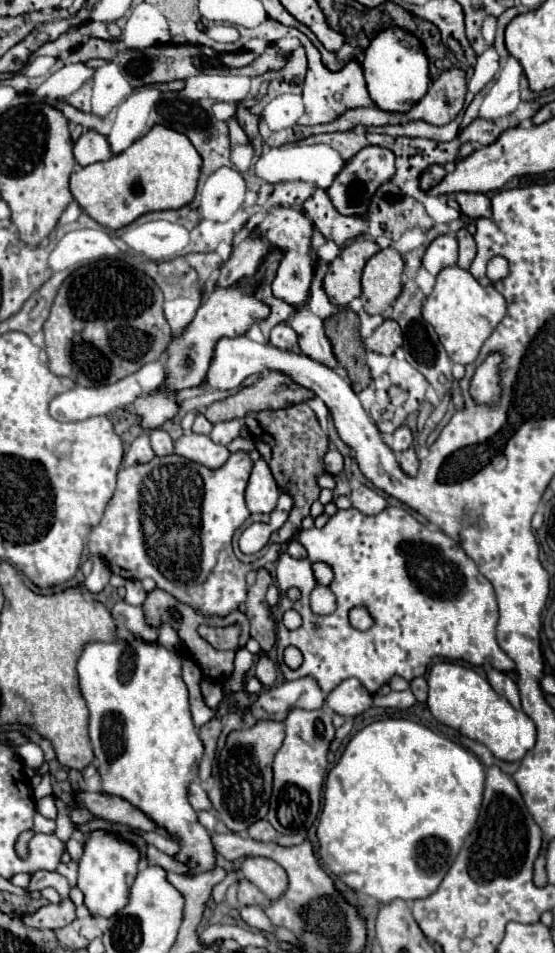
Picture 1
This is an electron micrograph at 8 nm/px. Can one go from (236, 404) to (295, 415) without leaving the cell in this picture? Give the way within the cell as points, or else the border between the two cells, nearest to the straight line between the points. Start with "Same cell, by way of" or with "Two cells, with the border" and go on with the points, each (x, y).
Two cells, with the border (243, 420), (252, 412), (279, 410), (289, 408), (300, 402), (307, 402)

